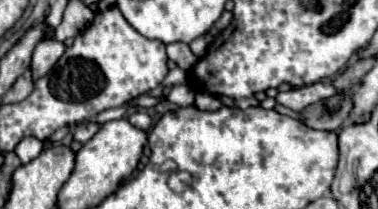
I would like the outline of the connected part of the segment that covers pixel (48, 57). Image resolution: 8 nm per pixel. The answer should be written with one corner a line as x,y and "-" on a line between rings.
52,39
40,41
32,55
32,81
44,77
54,67
54,63
62,57
64,51
66,51
64,43
54,43

